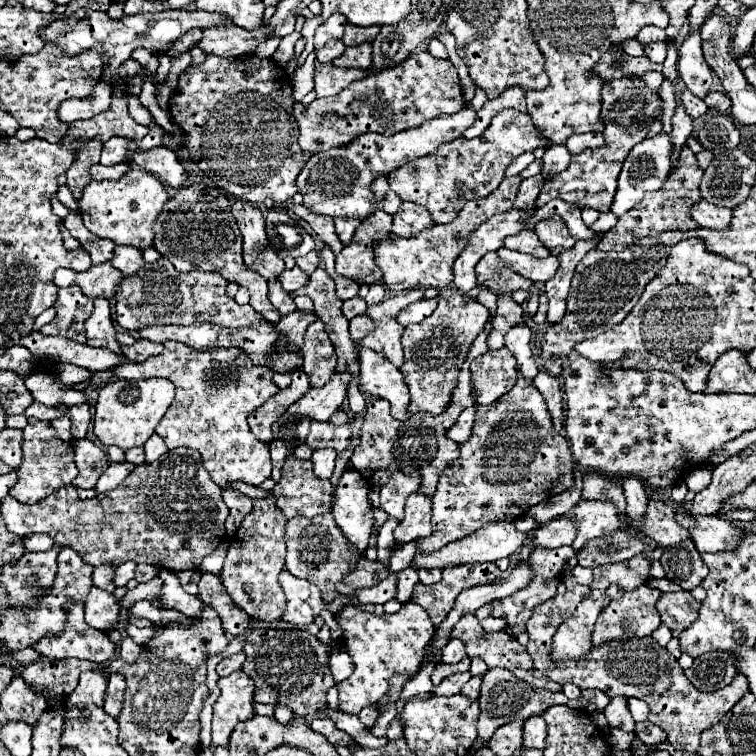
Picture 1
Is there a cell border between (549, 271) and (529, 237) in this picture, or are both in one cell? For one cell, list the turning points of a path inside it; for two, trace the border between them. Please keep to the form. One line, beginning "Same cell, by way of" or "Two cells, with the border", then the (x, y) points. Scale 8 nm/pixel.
Two cells, with the border (504, 247), (512, 251), (527, 253), (540, 259), (548, 258), (550, 255)

